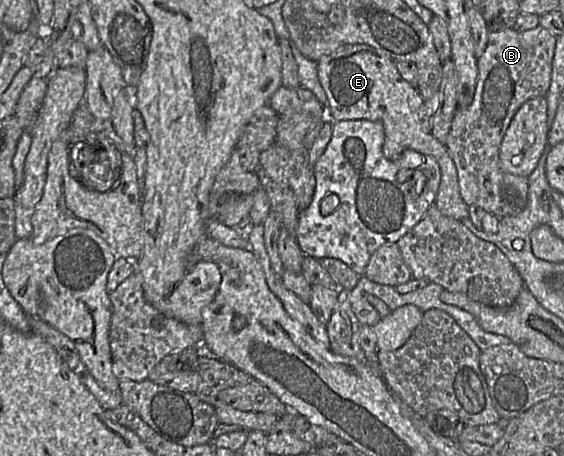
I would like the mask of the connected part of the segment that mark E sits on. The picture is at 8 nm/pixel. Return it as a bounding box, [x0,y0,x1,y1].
[317,44,469,221]

